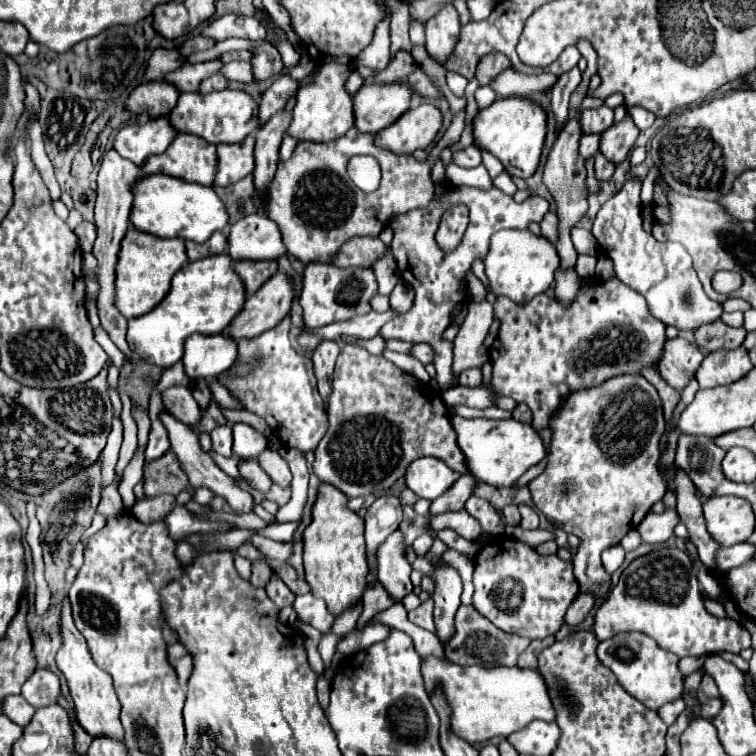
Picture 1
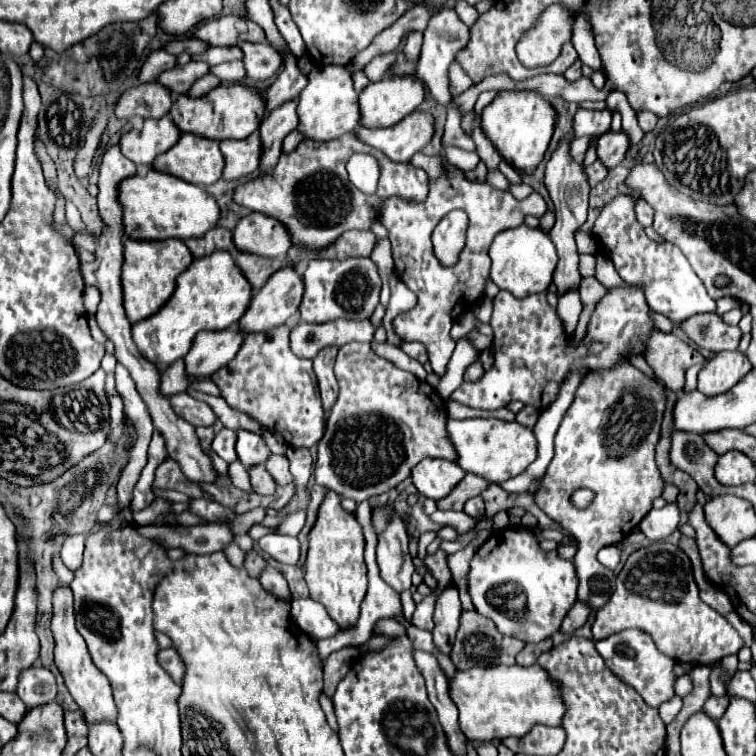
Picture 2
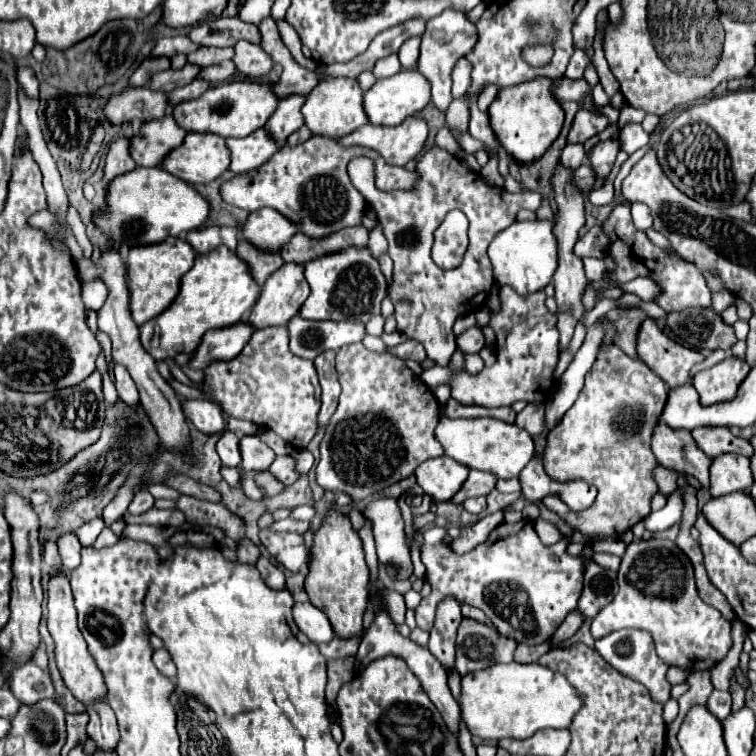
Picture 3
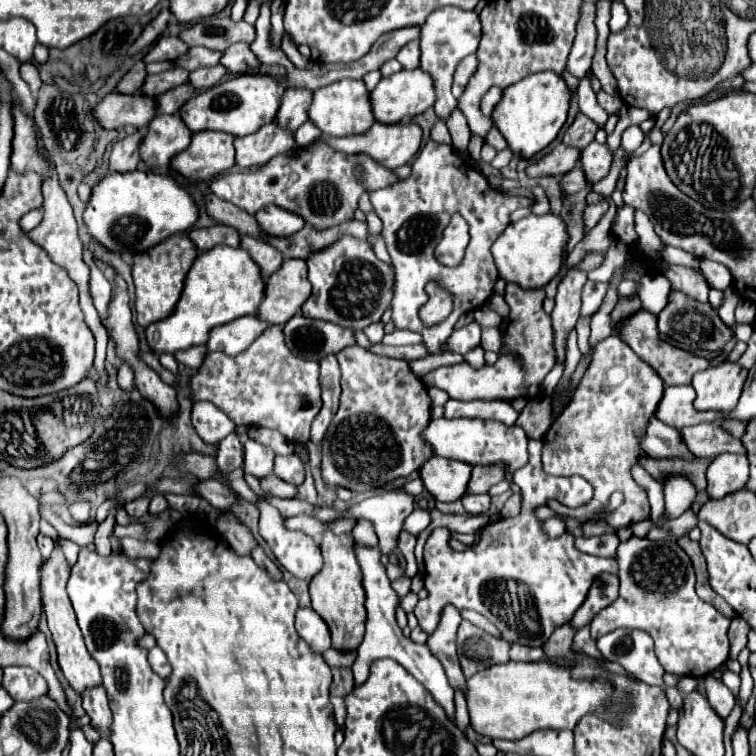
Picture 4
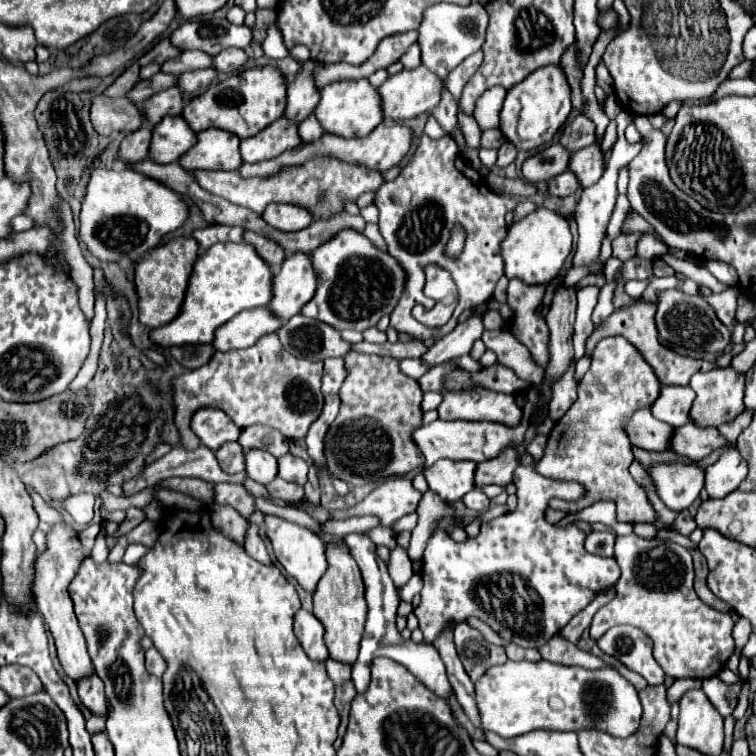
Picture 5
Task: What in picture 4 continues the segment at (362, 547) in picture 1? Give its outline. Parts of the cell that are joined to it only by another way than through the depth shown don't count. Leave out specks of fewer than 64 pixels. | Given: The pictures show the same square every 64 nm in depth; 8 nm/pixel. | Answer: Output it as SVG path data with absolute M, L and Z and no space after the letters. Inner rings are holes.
M326 532L320 548L324 556L324 568L310 580L312 608L316 614L320 614L320 618L324 618L328 626L332 648L342 652L356 650L364 636L364 588L362 570L354 556L354 538L352 534L334 536L332 532Z

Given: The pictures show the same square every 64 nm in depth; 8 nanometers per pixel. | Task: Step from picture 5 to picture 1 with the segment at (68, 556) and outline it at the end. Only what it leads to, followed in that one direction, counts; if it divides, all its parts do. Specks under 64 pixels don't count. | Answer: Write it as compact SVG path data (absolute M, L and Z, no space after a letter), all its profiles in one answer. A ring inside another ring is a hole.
M64 596L62 600L62 614L60 614L60 636L62 636L62 646L56 654L56 664L60 668L60 672L64 674L68 688L70 688L70 696L74 700L74 712L76 718L80 722L80 726L90 734L90 736L100 736L100 734L108 734L114 736L118 740L124 738L124 730L120 726L120 702L114 694L112 688L112 678L108 678L108 674L104 670L100 670L94 662L92 656L88 652L86 640L84 636L78 632L78 628L74 626L72 620L72 612L70 612L70 602L68 596Z

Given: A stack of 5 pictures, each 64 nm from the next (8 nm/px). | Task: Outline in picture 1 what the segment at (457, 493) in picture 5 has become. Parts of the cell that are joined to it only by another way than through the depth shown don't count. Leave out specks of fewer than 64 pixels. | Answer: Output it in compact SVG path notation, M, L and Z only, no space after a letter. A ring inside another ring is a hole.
M418 458L408 466L406 484L420 498L434 500L444 494L458 478L458 472L452 472L442 460L436 458Z

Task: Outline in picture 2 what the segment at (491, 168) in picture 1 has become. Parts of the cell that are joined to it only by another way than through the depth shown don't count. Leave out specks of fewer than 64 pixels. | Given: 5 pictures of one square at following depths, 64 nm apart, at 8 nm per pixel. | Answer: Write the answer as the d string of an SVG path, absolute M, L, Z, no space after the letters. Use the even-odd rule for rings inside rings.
M474 116L474 126L472 126L472 138L476 142L476 152L478 156L486 162L488 168L498 168L498 162L502 160L502 156L498 154L496 146L492 146L492 140L484 134L482 126L480 126L480 116Z

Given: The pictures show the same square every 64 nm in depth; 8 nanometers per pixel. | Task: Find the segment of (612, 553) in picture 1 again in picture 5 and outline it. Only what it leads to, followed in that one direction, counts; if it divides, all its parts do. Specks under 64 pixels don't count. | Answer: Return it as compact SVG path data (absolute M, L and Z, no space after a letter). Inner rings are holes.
M538 436L530 446L528 454L534 456L532 466L520 466L514 472L514 486L518 506L514 512L482 522L478 536L468 536L466 542L454 542L446 530L436 530L430 538L424 560L422 560L422 580L424 588L420 592L422 602L414 610L424 642L432 644L446 628L452 628L468 618L478 618L488 624L506 642L514 642L522 648L544 646L560 628L564 628L574 614L584 610L600 590L608 590L620 578L620 568L614 558L602 558L586 552L586 534L574 526L552 526L546 522L544 512L552 498L578 501L585 494L585 488L577 482L562 482L540 476L534 466L542 458L548 436Z

